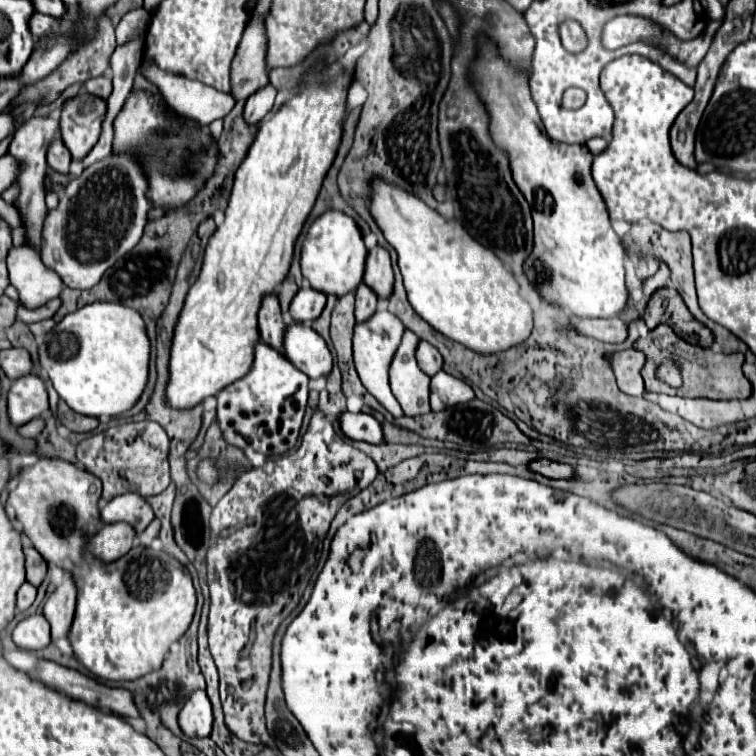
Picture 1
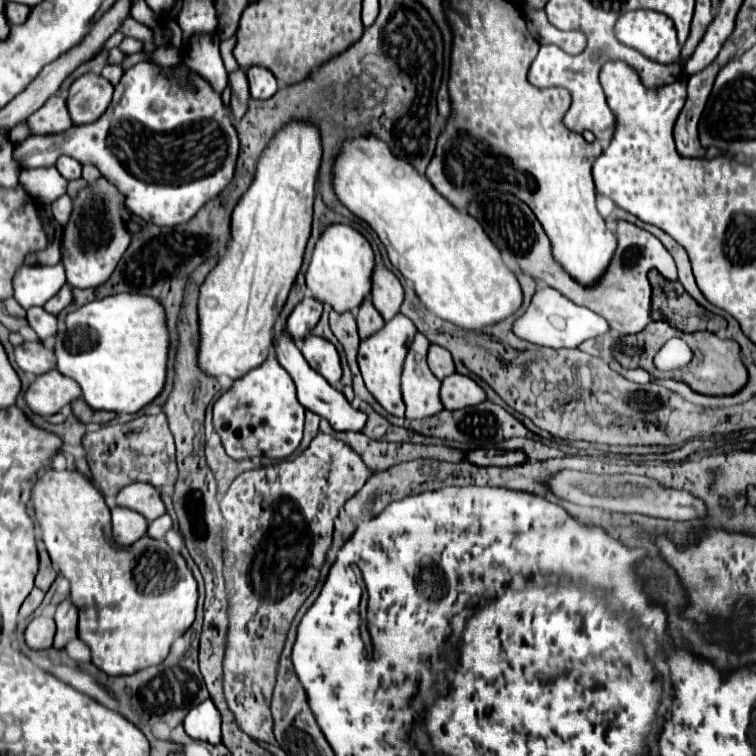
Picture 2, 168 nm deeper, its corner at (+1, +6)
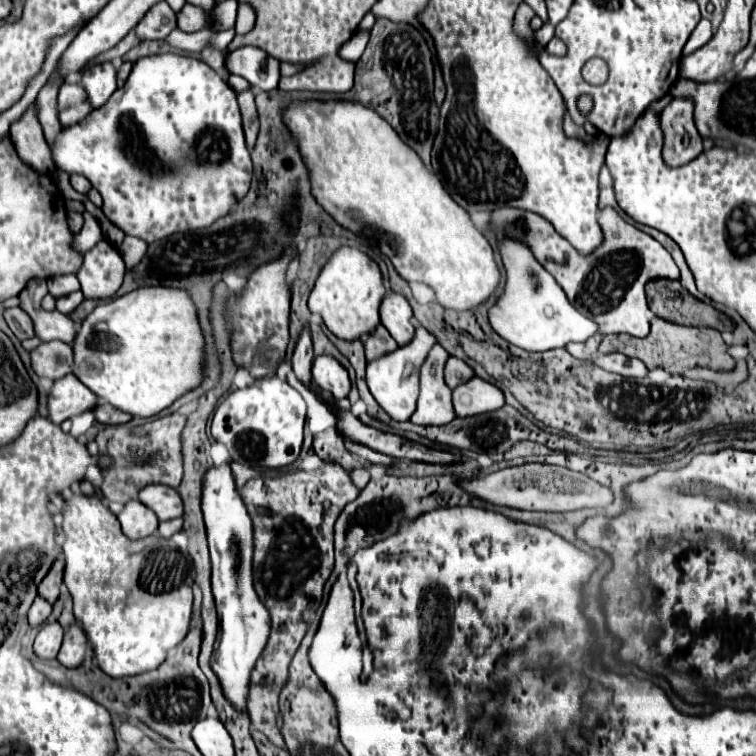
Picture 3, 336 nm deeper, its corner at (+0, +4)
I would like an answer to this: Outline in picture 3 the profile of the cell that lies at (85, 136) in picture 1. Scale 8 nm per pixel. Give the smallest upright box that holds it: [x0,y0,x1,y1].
[81,62,117,108]

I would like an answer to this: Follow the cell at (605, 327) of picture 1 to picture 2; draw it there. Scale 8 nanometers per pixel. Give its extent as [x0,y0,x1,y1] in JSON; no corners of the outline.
[512,284,608,350]

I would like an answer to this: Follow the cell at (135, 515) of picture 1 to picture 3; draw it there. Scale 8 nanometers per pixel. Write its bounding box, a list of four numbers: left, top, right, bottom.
[137,484,183,520]

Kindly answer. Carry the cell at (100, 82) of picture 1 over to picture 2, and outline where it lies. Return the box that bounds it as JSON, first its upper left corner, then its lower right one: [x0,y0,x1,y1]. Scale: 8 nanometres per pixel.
[102,64,124,84]

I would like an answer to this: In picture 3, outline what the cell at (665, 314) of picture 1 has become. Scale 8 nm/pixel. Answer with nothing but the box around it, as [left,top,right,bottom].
[647,280,733,332]

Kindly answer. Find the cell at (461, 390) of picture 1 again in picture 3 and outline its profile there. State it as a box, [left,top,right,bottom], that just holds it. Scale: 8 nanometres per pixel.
[453,376,505,418]

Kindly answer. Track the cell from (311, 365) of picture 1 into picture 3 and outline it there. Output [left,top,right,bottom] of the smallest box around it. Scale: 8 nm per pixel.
[311,354,351,400]

